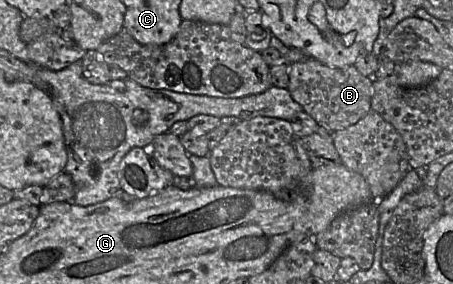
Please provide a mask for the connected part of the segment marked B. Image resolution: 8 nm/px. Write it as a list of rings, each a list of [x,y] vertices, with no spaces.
[[[309,59],[289,64],[288,91],[318,125],[335,132],[355,124],[371,111],[373,81],[363,76],[354,66],[331,68],[315,59]]]

